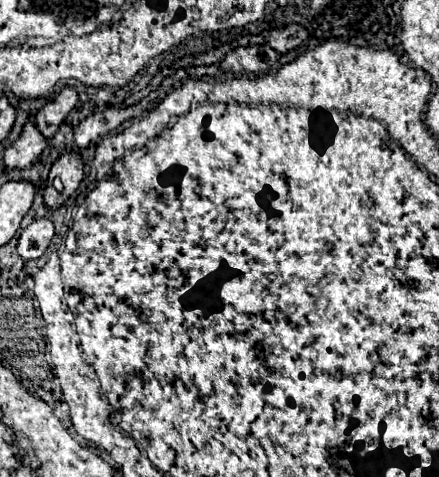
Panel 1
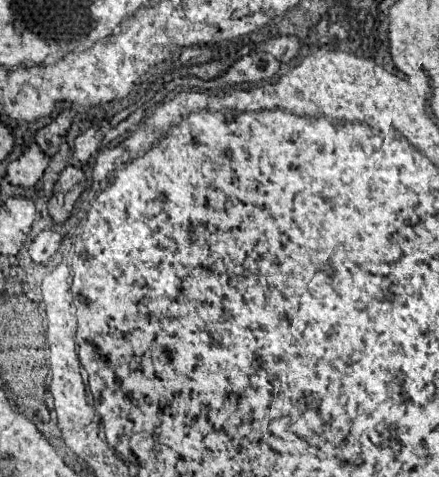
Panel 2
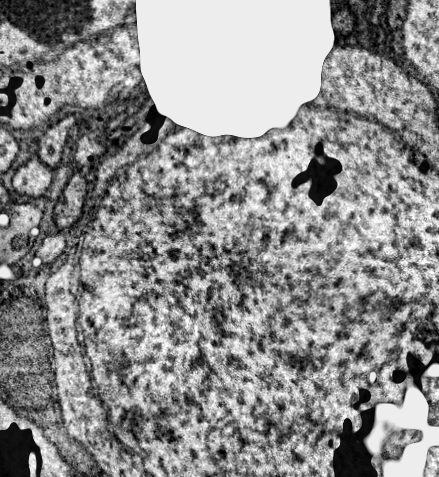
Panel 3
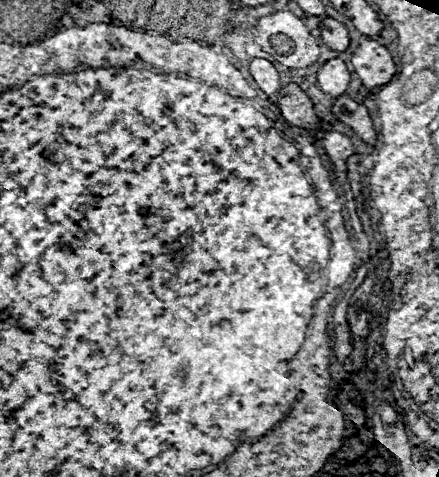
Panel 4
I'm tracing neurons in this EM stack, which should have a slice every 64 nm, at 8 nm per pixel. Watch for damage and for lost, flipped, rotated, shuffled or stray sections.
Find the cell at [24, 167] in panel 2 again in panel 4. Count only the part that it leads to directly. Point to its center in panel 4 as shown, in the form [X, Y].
[332, 78]

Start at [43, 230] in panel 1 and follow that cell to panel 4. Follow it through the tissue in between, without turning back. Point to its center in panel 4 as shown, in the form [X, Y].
[264, 76]

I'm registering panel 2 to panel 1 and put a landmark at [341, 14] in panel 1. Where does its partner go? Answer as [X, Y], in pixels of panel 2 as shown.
[332, 19]

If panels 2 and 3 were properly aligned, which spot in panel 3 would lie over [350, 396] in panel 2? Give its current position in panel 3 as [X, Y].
[343, 408]

